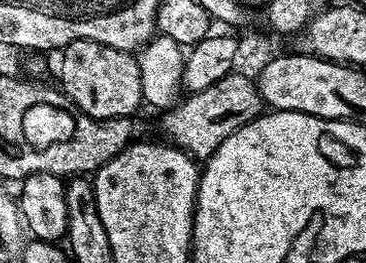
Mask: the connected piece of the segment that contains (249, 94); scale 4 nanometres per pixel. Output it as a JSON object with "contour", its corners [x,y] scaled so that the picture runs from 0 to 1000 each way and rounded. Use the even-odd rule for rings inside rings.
{"contour":[[[637,278],[574,323],[574,338],[527,346],[456,411],[440,433],[448,441],[437,452],[437,483],[448,494],[445,525],[470,555],[497,563],[538,612],[566,612],[596,567],[596,551],[628,521],[628,506],[656,498],[661,475],[697,468],[713,430],[716,380],[697,312],[667,285]]]}

